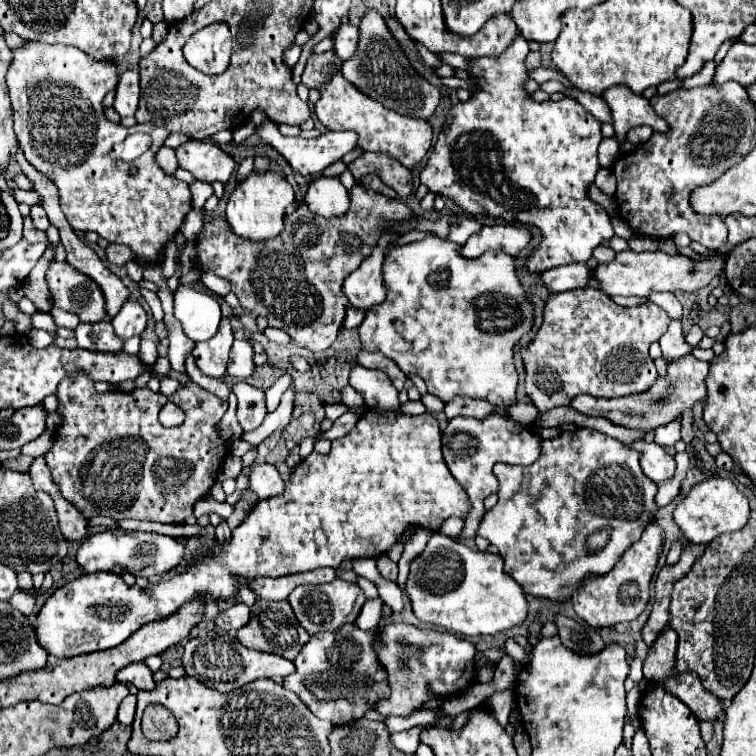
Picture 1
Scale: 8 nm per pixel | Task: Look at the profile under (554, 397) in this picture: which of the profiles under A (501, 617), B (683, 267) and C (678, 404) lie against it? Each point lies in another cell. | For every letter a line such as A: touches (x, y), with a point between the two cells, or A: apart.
A: apart
B: touches (605, 291)
C: touches (613, 397)

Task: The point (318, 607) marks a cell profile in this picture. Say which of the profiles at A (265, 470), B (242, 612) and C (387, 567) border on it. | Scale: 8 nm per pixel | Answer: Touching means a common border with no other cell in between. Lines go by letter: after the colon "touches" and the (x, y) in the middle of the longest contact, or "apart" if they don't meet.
A: apart
B: apart
C: apart

